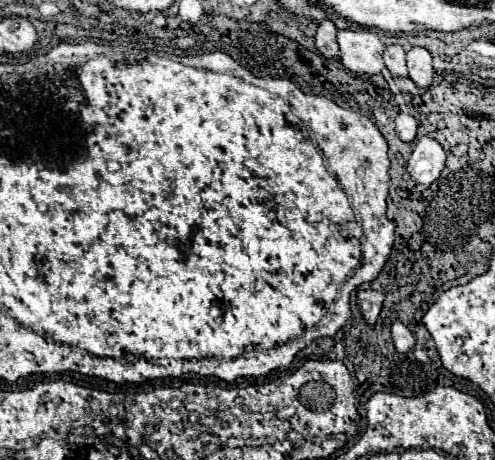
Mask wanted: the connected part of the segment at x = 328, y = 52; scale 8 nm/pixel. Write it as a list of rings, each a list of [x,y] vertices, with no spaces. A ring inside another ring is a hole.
[[[326,17],[324,21],[318,23],[316,29],[316,49],[326,57],[326,59],[338,59],[338,41],[336,41],[336,25]]]

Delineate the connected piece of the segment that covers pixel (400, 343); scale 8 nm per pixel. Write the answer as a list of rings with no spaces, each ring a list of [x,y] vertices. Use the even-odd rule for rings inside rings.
[[[400,321],[392,323],[392,339],[394,339],[394,347],[398,349],[398,353],[410,351],[414,347],[414,343],[416,343],[414,335],[410,333],[410,329]]]

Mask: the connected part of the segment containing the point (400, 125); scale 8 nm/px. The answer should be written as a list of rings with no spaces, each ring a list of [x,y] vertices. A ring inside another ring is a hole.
[[[398,113],[396,117],[396,133],[402,141],[414,141],[416,139],[416,129],[418,129],[418,121],[408,115],[408,113]]]

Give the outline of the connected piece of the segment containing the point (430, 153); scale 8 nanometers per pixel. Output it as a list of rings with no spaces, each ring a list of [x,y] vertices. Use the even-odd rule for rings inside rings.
[[[420,137],[408,161],[408,173],[416,183],[434,183],[446,165],[446,153],[432,137]]]

